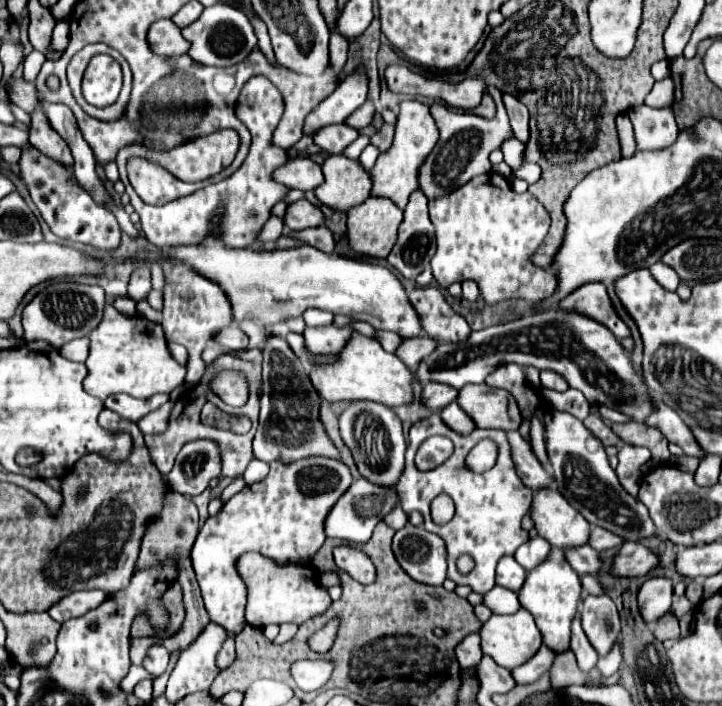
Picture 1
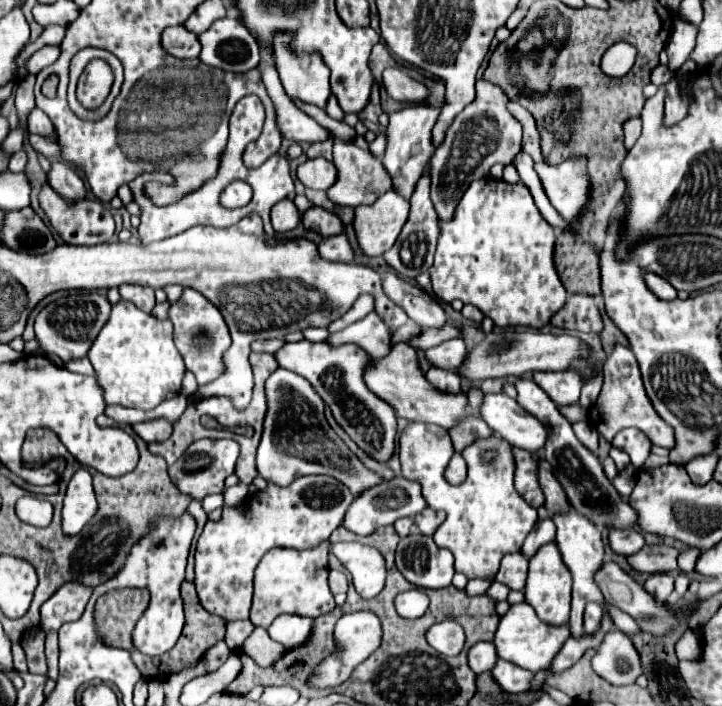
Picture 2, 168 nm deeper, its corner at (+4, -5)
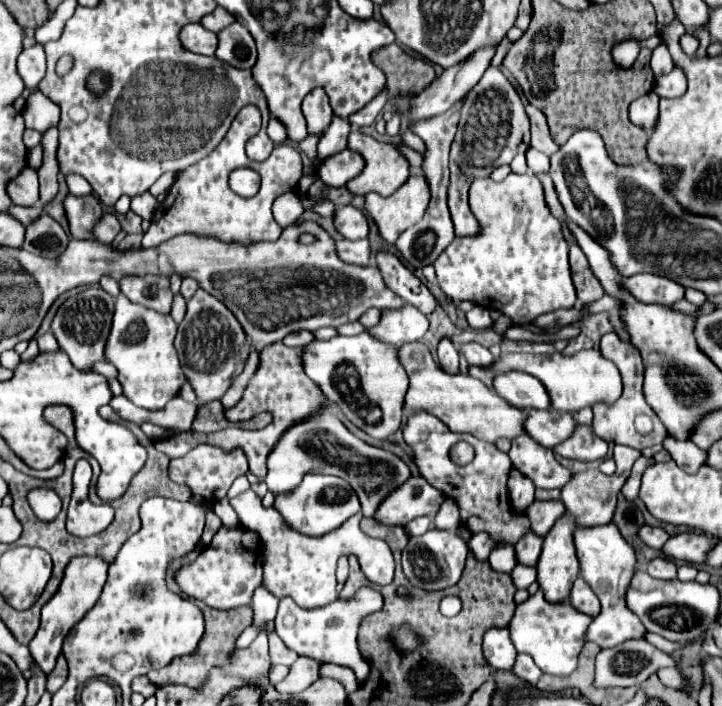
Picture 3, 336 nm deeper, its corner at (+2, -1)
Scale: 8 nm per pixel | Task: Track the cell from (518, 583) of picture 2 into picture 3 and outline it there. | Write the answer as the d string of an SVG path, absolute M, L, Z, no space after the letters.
M533 532L523 536L523 540L519 540L519 544L515 544L517 562L523 566L535 566L537 558L541 554L541 544L543 544L543 538L535 536Z

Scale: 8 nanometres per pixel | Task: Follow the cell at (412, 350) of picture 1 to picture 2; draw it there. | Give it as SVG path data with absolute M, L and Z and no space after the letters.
M463 338L447 340L447 342L443 342L435 348L429 348L425 352L425 356L429 358L429 362L433 366L439 366L439 368L445 368L445 370L459 368L465 360L465 354L467 354L467 346L465 346Z

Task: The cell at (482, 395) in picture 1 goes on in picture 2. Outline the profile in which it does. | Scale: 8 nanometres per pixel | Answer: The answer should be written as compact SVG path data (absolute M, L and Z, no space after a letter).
M485 394L481 406L485 422L511 446L537 452L545 446L547 428L507 394Z

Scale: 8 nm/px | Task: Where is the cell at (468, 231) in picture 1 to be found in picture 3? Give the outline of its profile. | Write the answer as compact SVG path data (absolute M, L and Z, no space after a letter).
M509 174L503 182L473 180L469 206L479 222L479 234L453 238L433 264L445 296L499 310L517 326L529 326L541 314L575 304L567 240L561 222L545 204L543 186L535 174Z

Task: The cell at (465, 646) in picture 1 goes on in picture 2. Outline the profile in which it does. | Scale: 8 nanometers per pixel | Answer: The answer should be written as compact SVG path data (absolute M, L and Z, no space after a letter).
M479 642L469 650L469 666L475 674L483 674L493 670L493 664L497 664L499 656L493 648L493 642Z

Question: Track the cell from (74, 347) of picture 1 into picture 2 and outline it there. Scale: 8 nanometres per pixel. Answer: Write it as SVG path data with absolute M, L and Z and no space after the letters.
M87 358L71 360L71 362L67 362L67 364L65 364L65 368L67 368L67 370L71 370L71 372L77 372L77 374L85 374L85 376L95 378L95 376L93 376L93 366L91 366L91 362L89 362Z

